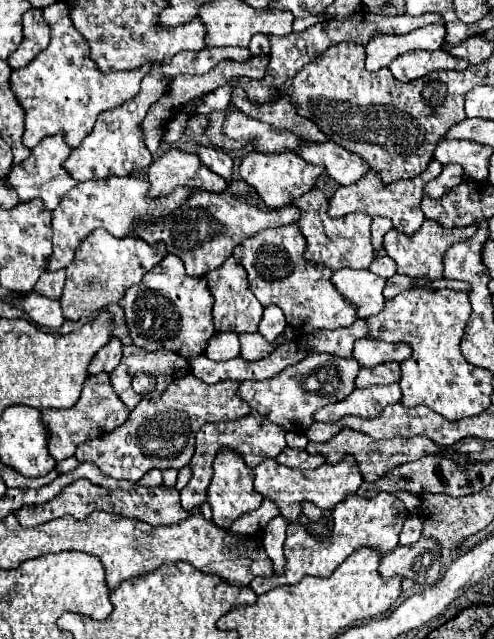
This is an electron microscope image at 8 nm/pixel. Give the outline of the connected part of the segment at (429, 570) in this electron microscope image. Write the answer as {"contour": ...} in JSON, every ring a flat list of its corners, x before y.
{"contour":[[420,538,410,546,396,546,380,560,380,574,400,574,418,584,434,584,440,578,440,544,434,538]]}

